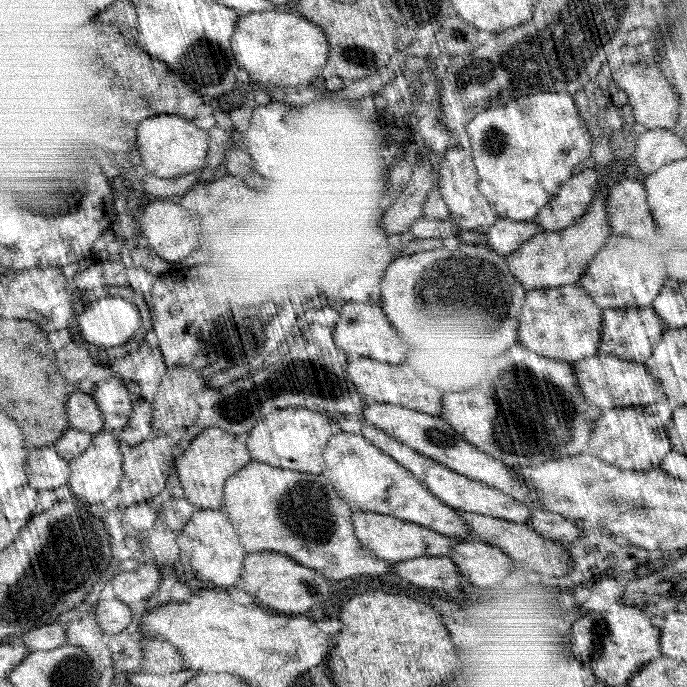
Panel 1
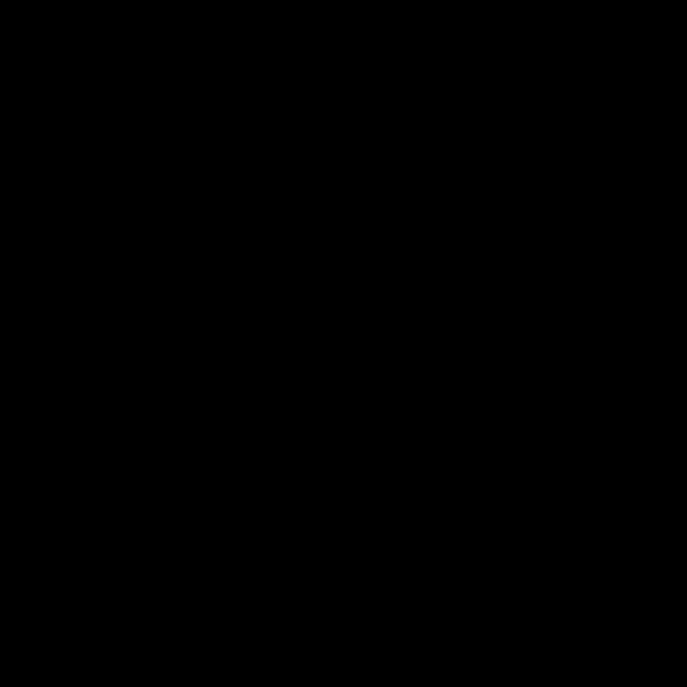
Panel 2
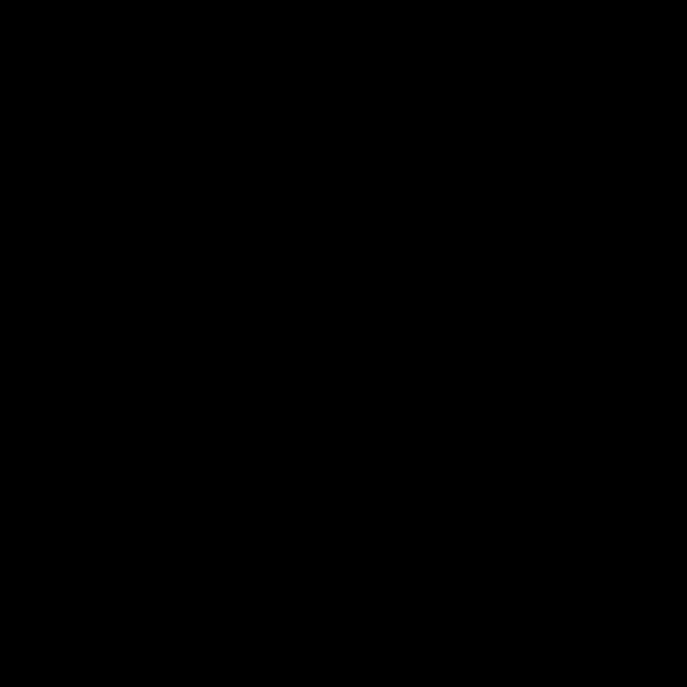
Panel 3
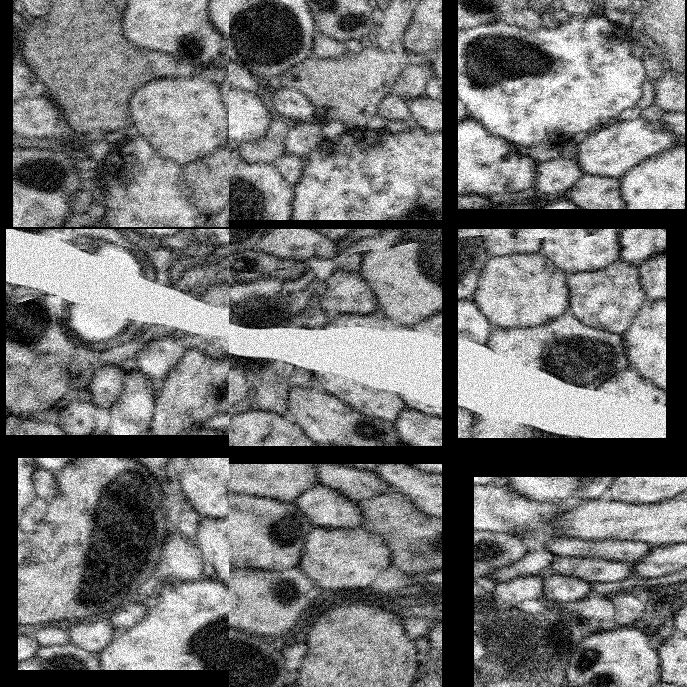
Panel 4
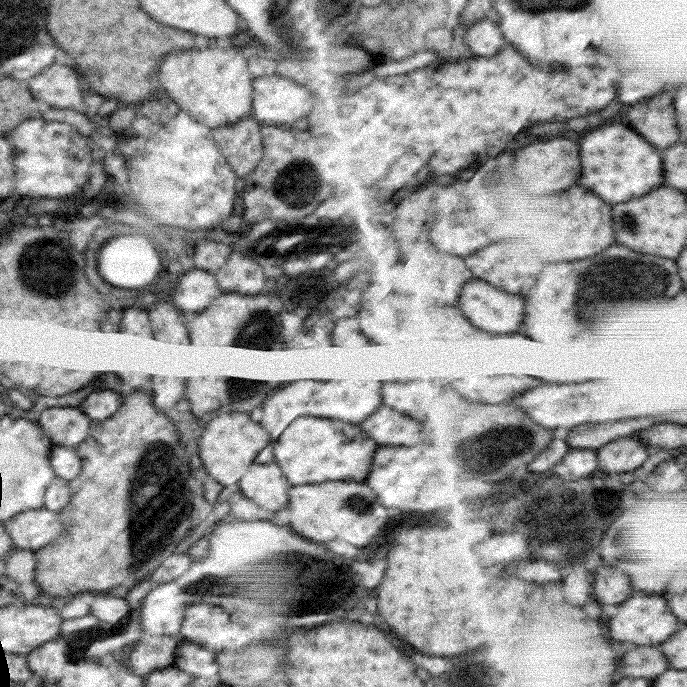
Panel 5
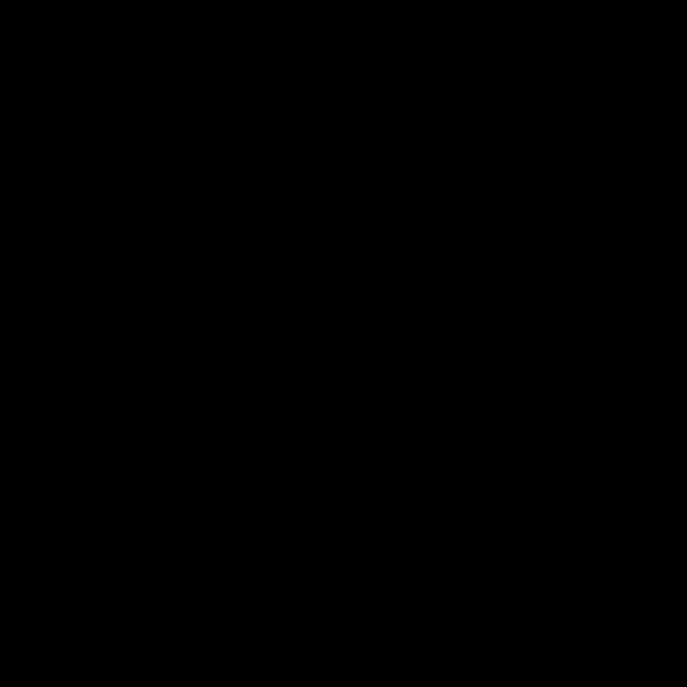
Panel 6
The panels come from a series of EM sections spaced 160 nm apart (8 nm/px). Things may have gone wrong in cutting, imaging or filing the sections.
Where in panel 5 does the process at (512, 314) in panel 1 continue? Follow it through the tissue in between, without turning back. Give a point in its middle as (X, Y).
(426, 219)

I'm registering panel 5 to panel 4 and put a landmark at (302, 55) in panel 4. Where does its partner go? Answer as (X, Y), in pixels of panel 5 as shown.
(348, 11)

